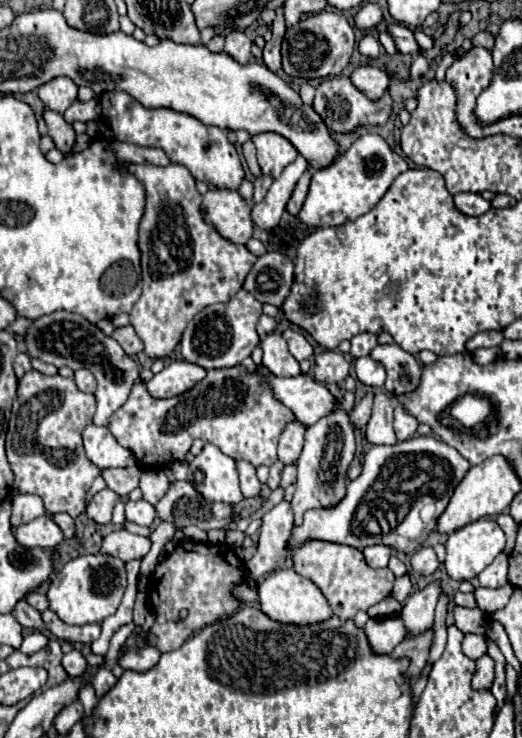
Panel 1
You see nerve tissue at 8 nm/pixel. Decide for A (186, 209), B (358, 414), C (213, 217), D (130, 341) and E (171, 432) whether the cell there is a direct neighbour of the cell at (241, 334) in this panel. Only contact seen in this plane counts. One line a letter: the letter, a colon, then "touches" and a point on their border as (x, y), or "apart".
A: touches (206, 307)
B: apart
C: apart
D: apart
E: touches (224, 367)

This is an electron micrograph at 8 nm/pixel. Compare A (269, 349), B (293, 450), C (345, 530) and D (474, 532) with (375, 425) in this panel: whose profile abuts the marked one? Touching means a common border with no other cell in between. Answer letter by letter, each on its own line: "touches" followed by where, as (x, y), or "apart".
A: apart
B: apart
C: touches (385, 444)
D: apart

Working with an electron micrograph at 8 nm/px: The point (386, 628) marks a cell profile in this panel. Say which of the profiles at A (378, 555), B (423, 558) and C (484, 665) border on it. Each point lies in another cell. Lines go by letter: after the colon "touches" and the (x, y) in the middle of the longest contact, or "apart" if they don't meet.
A: apart
B: apart
C: apart

